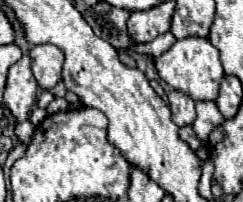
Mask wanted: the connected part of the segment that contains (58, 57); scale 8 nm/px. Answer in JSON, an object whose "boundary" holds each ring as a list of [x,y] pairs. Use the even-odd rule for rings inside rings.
{"boundary":[[[42,44],[30,50],[30,58],[32,58],[32,74],[38,86],[42,86],[44,90],[52,90],[60,80],[64,52],[60,52],[60,48],[52,44]]]}

